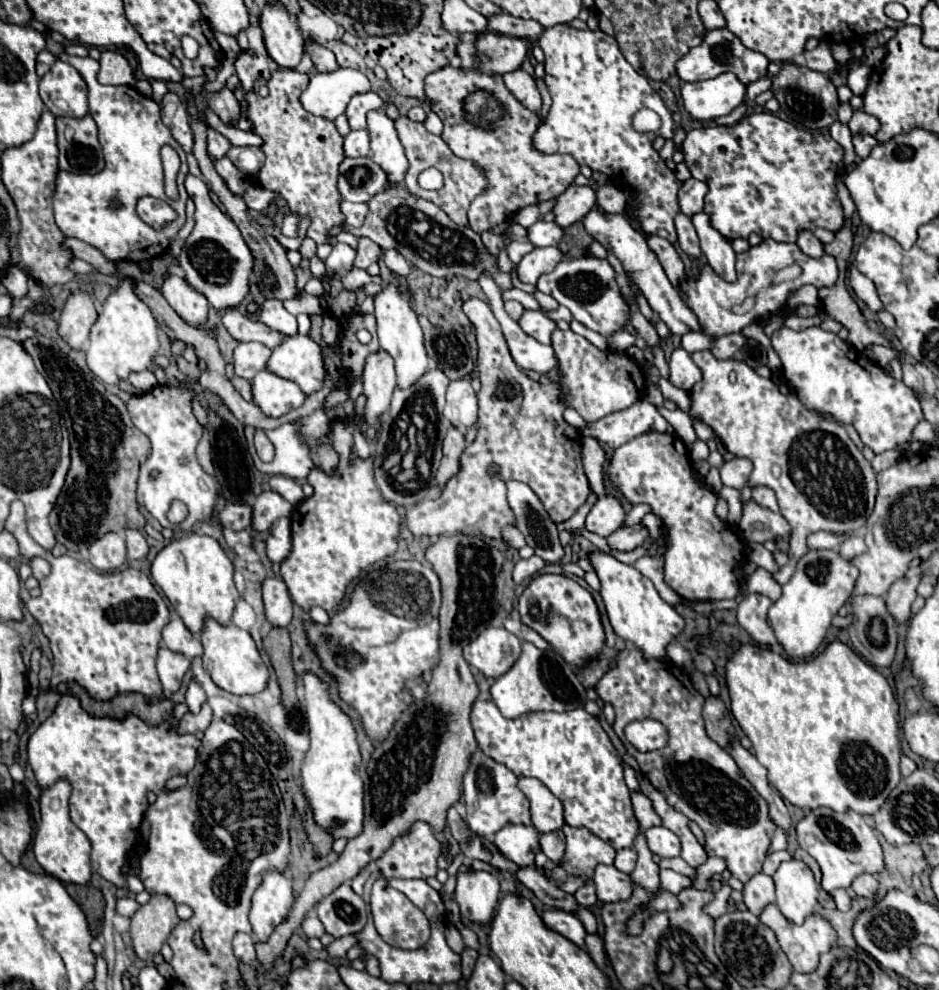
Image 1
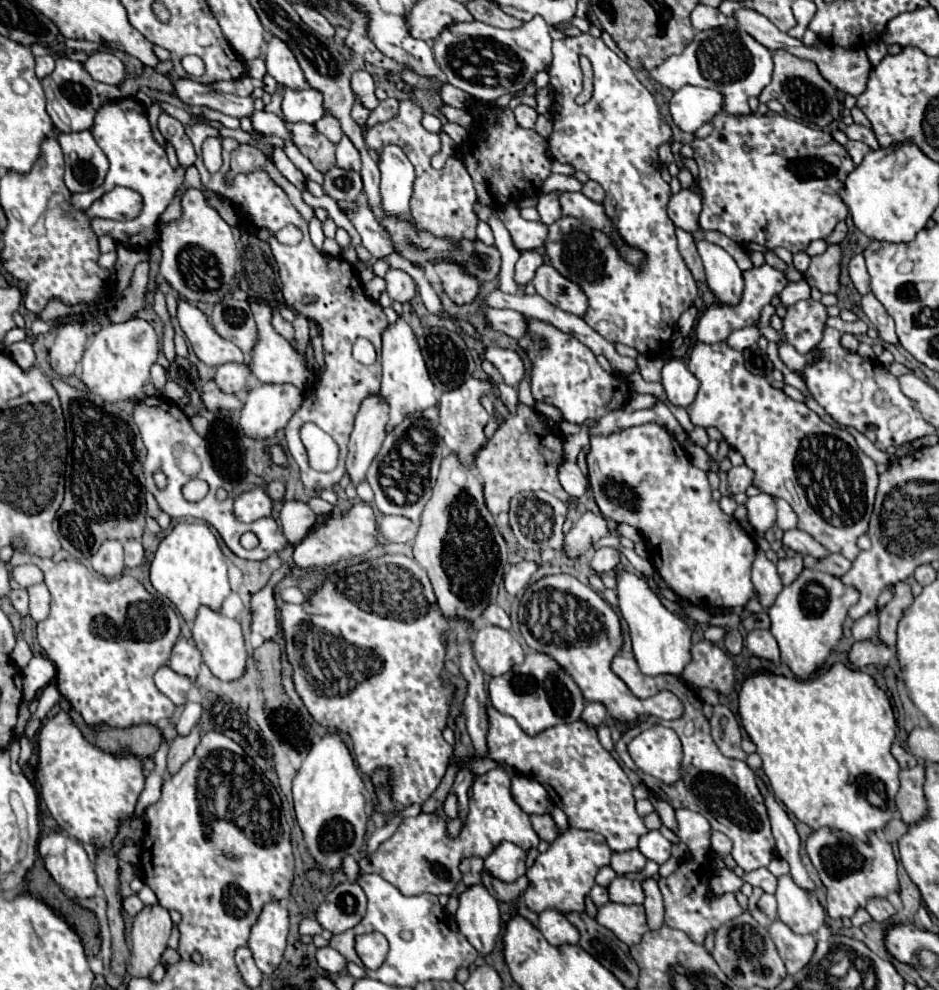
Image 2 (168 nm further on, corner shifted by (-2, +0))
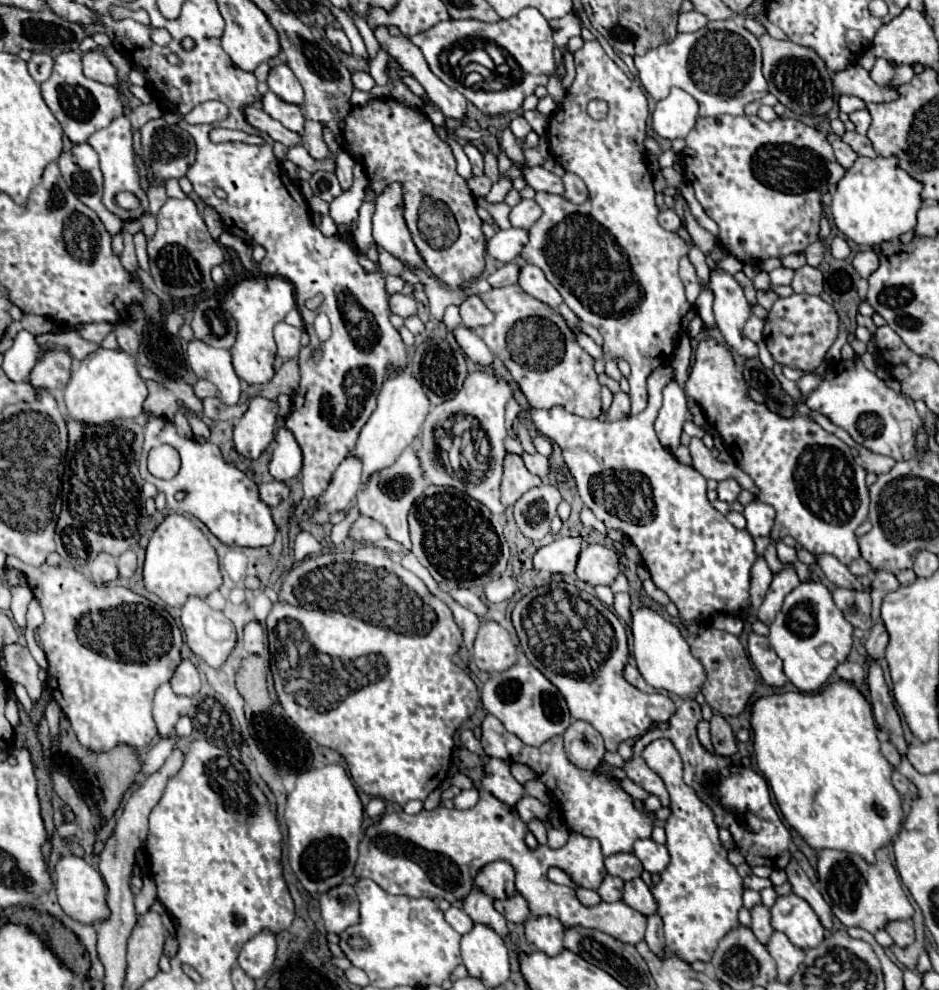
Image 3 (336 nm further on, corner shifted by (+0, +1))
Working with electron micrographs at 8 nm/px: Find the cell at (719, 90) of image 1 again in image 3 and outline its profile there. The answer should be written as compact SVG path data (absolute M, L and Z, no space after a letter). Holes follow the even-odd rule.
M672 88L668 98L656 104L656 110L652 114L652 126L660 138L686 138L686 134L696 126L696 118L696 100L682 88Z

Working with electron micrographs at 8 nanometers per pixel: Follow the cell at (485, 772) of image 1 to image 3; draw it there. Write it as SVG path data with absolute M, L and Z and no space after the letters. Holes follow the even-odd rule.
M478 788L478 792L478 804L468 810L448 810L438 806L414 816L408 816L406 812L384 814L360 840L360 856L354 866L354 876L374 880L388 894L404 894L410 898L426 896L432 900L444 898L454 904L470 892L474 876L484 864L508 860L516 870L516 890L526 898L532 916L556 916L564 928L596 928L626 944L636 944L644 938L644 914L628 908L624 902L598 904L590 908L582 906L574 888L558 886L546 876L549 868L555 866L566 870L578 886L596 890L600 880L606 876L604 854L598 840L572 832L562 848L554 850L548 845L539 845L536 850L530 850L524 844L528 826L520 820L520 816L516 816L516 808L506 806L484 788Z

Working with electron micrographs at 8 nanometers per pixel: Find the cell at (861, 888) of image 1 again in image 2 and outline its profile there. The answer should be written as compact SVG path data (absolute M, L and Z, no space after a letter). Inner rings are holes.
M870 899L866 911L870 913L870 917L872 917L876 923L884 923L884 921L888 921L890 917L896 915L896 909L890 905L888 899Z

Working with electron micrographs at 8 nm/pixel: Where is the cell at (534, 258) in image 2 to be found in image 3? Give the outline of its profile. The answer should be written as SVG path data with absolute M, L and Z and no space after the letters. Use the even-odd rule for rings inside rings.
M510 262L510 264L504 264L500 270L496 270L496 272L488 278L488 282L490 282L494 288L502 288L502 286L512 286L512 284L516 284L518 276L520 276L520 264Z

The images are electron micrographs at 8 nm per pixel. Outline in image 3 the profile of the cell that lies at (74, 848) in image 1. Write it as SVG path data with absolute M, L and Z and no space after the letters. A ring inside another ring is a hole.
M60 854L56 860L56 896L64 912L80 922L94 922L102 920L108 916L108 906L106 906L106 884L84 858L74 856L74 854Z

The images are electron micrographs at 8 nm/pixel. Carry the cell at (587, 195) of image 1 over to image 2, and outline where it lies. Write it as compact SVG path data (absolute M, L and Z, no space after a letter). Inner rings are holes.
M554 191L554 193L548 193L548 195L540 195L536 211L540 213L540 221L544 225L550 225L556 219L560 219L562 217L562 209L558 205L558 193Z

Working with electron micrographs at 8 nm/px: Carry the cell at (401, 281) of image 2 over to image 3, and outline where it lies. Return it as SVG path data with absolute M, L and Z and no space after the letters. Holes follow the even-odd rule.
M396 292L388 300L390 300L390 310L396 312L396 314L400 314L402 318L416 314L416 300L412 296L402 294L402 292Z

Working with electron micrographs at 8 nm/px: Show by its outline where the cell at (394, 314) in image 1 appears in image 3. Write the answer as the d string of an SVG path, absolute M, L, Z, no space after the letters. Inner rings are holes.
M390 366L390 376L382 384L382 390L378 394L378 406L360 430L358 442L356 442L356 456L362 458L364 470L362 480L368 480L368 476L380 468L386 468L394 464L394 460L400 456L400 452L420 434L424 418L430 410L430 400L422 388L422 384L414 378L410 368L394 368Z

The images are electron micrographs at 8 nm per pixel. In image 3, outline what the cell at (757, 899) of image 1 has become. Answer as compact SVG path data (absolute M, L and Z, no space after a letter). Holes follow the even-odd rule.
M758 904L752 908L752 932L756 934L756 938L766 944L770 934L774 932L772 924L770 924L770 908L764 906L764 904Z

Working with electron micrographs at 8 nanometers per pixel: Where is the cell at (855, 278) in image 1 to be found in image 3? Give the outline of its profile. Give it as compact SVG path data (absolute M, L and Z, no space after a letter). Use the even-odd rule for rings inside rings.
M862 250L862 252L858 252L858 254L854 256L852 266L854 266L854 270L856 270L862 278L868 278L868 276L876 270L876 266L878 266L878 256L876 256L872 250Z

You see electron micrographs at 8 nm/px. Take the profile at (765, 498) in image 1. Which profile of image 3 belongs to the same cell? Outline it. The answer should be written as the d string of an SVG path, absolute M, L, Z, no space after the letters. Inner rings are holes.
M752 500L746 508L744 508L744 516L748 522L748 532L752 536L768 536L774 524L774 508L766 502L760 500Z

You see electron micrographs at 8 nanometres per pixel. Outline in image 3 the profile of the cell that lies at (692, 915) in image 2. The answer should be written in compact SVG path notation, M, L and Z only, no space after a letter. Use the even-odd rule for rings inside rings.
M668 738L652 740L644 750L642 758L656 772L670 794L670 816L664 824L670 852L670 864L660 874L660 882L652 890L658 904L658 912L664 920L666 944L678 952L680 958L694 962L710 962L716 944L738 924L738 910L742 908L742 876L728 862L726 850L716 832L714 816L710 808L698 800L690 786L682 780L682 760L678 750Z

